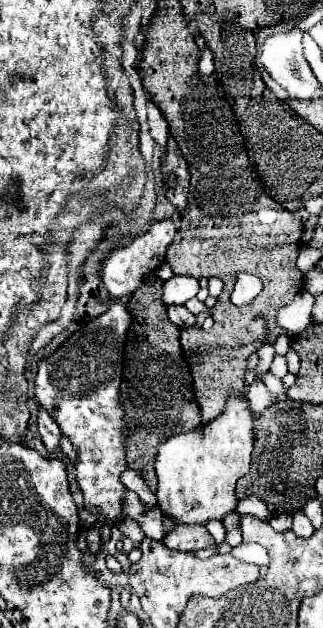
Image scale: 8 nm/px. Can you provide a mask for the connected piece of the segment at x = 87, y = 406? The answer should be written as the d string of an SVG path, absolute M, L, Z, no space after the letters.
M114 303L106 313L90 319L72 333L50 357L42 359L36 373L36 401L52 415L60 431L70 437L74 449L80 453L76 479L84 493L84 505L104 517L100 519L102 541L110 539L110 527L124 517L122 495L126 487L120 481L120 473L128 469L128 465L122 439L126 423L118 389L122 377L122 349L130 321L126 305Z

